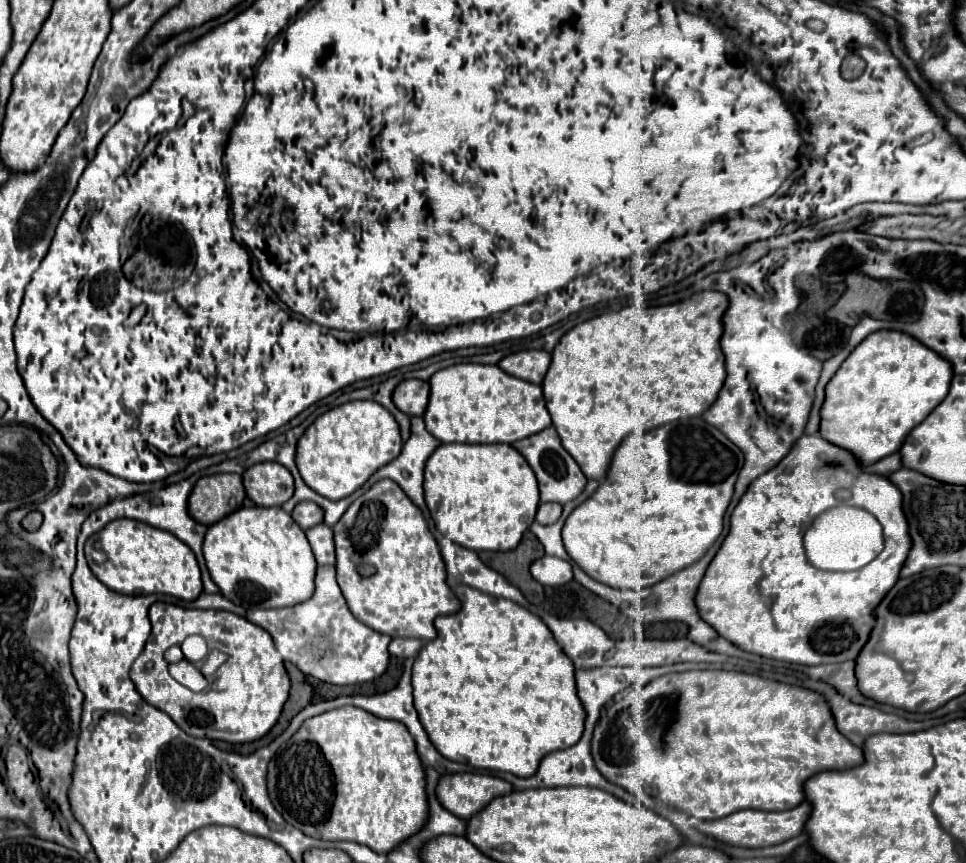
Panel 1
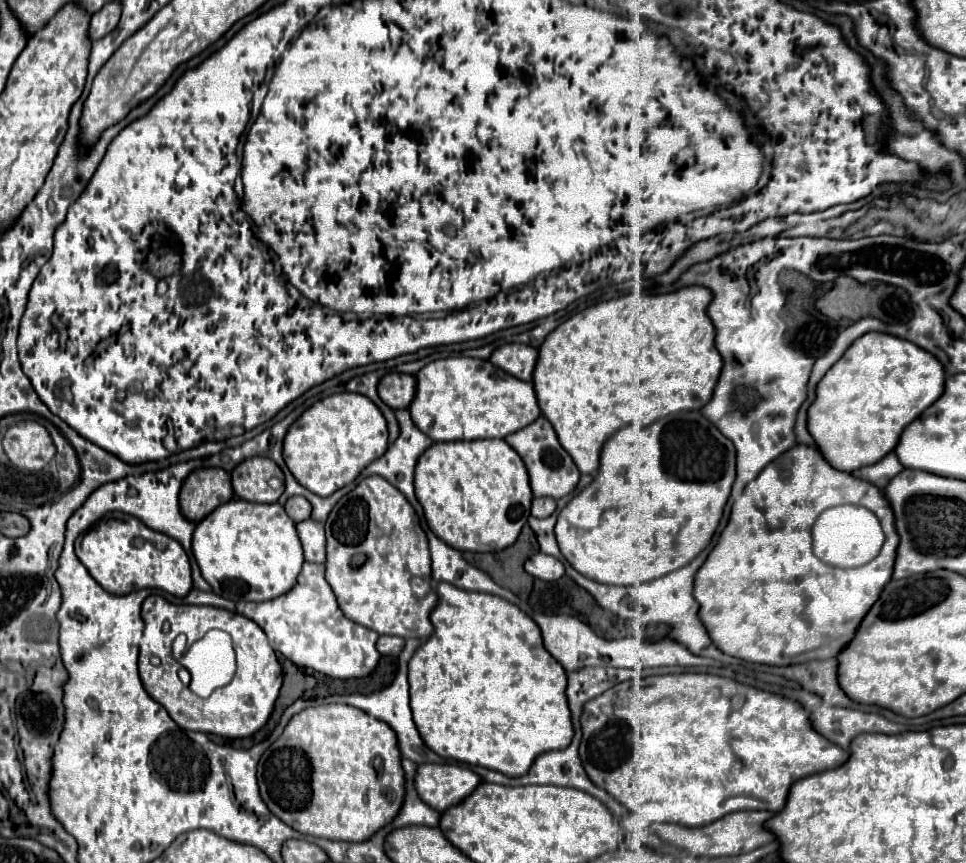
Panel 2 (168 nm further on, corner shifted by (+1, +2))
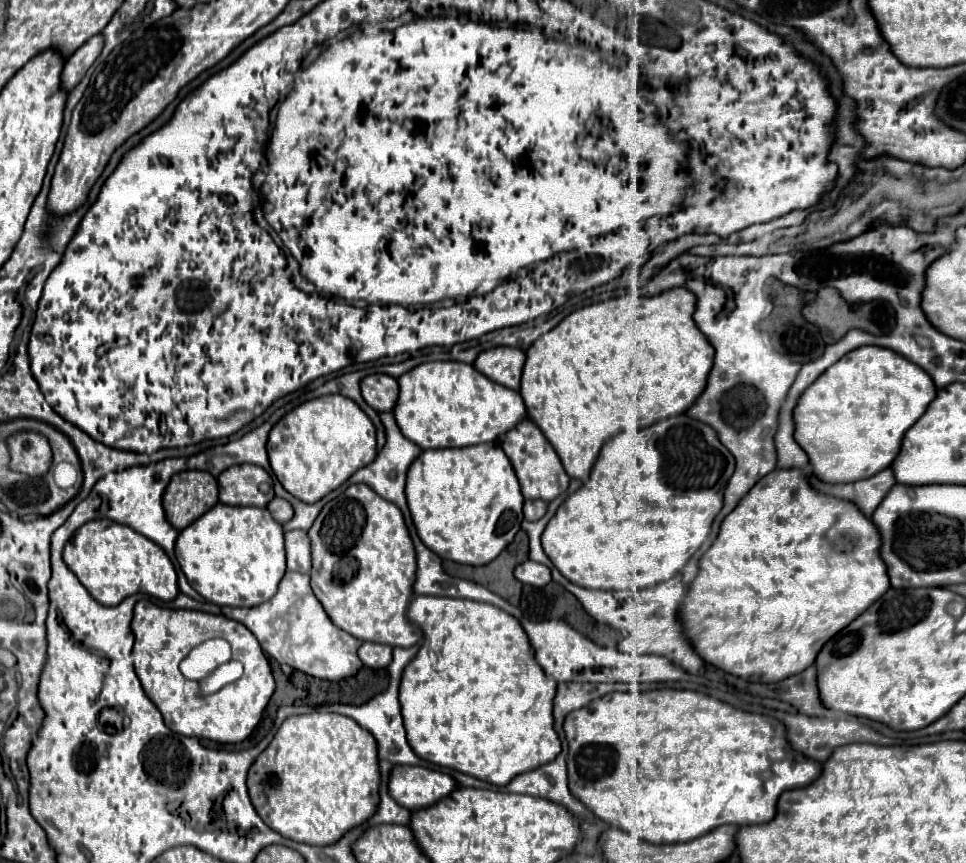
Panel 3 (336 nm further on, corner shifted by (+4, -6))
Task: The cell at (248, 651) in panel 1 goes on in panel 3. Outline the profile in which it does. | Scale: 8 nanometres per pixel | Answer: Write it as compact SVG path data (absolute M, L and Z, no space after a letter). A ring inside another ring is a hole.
M144 599L134 607L132 631L136 635L132 651L136 675L148 699L160 709L168 729L178 735L212 739L216 743L240 743L250 737L262 719L276 683L260 643L242 623L204 611L166 609ZM216 637L226 639L232 645L232 657L244 665L244 675L236 683L220 689L216 695L198 697L198 683L188 681L180 673L178 665L196 645Z

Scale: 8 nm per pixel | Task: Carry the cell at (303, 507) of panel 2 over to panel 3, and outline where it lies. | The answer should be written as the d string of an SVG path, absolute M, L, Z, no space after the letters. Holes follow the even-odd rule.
M274 497L272 499L272 503L268 505L268 511L272 513L272 517L276 517L276 521L278 523L288 523L292 517L294 517L294 509L292 509L292 505L288 503L288 501L284 501L284 499L280 499L280 497Z

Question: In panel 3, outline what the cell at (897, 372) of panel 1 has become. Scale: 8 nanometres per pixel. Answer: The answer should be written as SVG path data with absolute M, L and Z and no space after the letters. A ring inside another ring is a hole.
M864 345L846 353L802 393L794 411L794 439L808 453L818 479L826 483L850 483L856 479L868 479L894 461L900 451L904 433L922 417L934 397L936 387L930 375L916 367L916 363L896 355L896 351Z

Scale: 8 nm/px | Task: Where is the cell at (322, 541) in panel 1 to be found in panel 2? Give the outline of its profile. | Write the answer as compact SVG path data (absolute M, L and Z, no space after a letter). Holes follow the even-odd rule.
M307 519L295 525L299 533L299 541L303 547L305 561L309 563L325 563L325 531L323 523Z

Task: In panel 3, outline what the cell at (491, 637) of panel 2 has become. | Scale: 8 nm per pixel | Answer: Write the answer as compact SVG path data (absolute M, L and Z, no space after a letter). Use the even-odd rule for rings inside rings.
M416 595L408 607L408 617L416 625L420 625L420 629L424 631L424 643L422 643L420 651L416 653L416 657L404 669L402 683L400 683L400 705L402 705L406 737L418 757L422 757L430 763L448 767L448 769L468 773L468 775L484 779L484 781L490 781L494 785L508 785L516 775L520 775L524 771L532 771L532 769L556 759L556 755L562 751L562 743L554 729L554 715L552 715L552 699L556 695L558 683L538 667L538 663L534 659L534 649L528 641L528 635L524 633L524 627L520 625L520 621L516 617L508 615L506 611L502 611L490 603L478 603L478 601L470 601L470 599L452 599L452 597L432 597L432 595Z

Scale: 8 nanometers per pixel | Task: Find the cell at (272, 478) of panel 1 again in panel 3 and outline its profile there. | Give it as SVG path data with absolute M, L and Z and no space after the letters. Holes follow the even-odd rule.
M236 465L218 477L220 501L226 505L268 507L274 499L272 477L258 465Z

